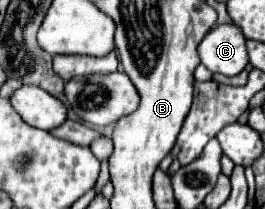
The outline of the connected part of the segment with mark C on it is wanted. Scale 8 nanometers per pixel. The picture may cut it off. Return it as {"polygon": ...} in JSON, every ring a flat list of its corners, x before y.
{"polygon":[[216,25,204,35,198,45,198,55,202,65,206,65,212,73,222,75,238,75,246,63,246,37,236,29,236,25]]}

